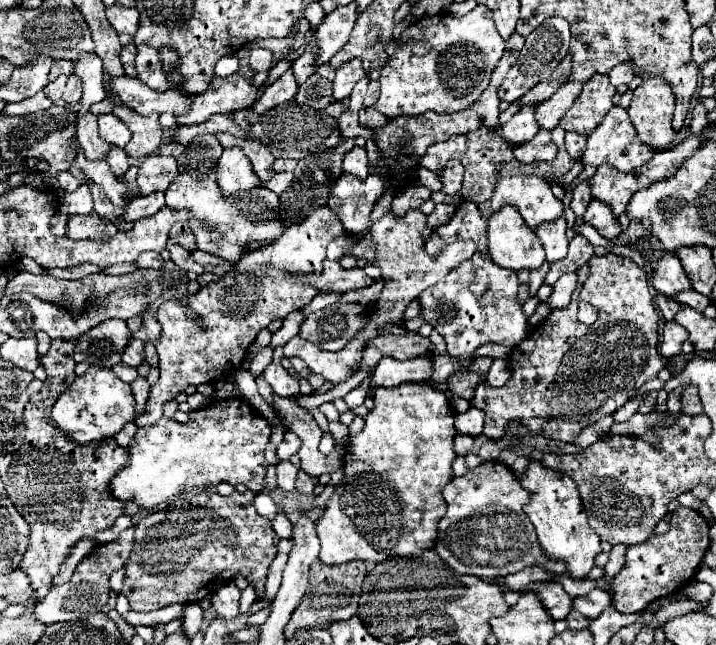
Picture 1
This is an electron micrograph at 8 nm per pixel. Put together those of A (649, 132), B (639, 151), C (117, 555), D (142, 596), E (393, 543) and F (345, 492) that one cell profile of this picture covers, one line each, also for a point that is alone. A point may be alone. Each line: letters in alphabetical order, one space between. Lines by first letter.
A
B
C
D
E F

